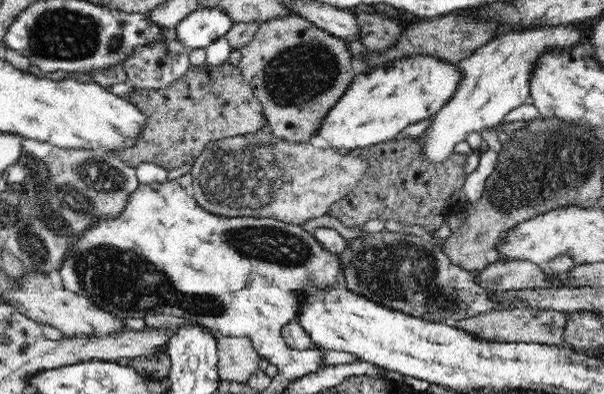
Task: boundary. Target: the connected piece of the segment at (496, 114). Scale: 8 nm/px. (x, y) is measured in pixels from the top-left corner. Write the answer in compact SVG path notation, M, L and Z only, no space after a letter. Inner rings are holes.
M559 24L557 28L543 25L543 28L523 29L523 32L503 32L503 36L498 35L497 40L490 40L469 58L456 63L463 74L460 78L461 86L449 104L431 118L427 132L422 135L425 161L433 165L446 162L455 146L471 132L480 133L502 124L511 110L520 107L529 98L532 70L536 68L536 62L547 52L572 49L573 45L579 45L579 40L579 30L564 24Z

